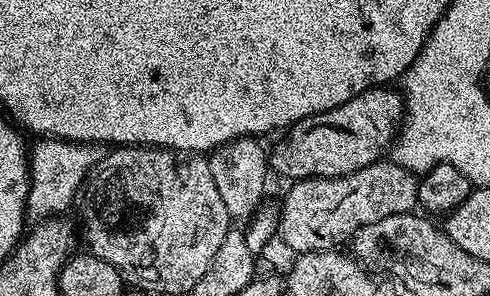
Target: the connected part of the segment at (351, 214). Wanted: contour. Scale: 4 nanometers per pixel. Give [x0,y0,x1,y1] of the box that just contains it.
[279,159,417,254]

